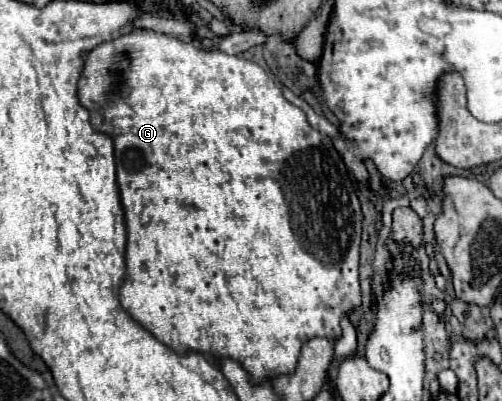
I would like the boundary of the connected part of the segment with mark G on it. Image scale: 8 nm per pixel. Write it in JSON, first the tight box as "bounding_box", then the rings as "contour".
{"bounding_box":[78,29,362,383],"contour":[[[134,29],[128,35],[122,35],[114,41],[106,41],[100,43],[98,47],[94,47],[88,57],[86,57],[86,65],[84,71],[80,75],[78,81],[78,101],[82,107],[86,107],[92,115],[92,123],[94,129],[98,129],[100,133],[106,133],[108,137],[114,137],[114,157],[116,157],[116,181],[120,187],[120,201],[124,207],[124,219],[126,219],[126,277],[124,283],[120,287],[120,303],[122,307],[144,327],[148,329],[160,343],[172,347],[176,353],[186,353],[186,351],[198,351],[204,355],[212,355],[212,357],[230,357],[240,361],[240,365],[252,375],[252,379],[258,383],[262,379],[268,377],[276,377],[282,373],[292,373],[298,361],[298,353],[304,341],[308,341],[310,337],[332,337],[338,339],[340,337],[340,319],[344,313],[348,313],[352,307],[360,305],[360,285],[358,285],[358,249],[360,249],[360,223],[362,223],[362,211],[360,211],[360,203],[350,179],[350,173],[342,161],[342,157],[338,155],[338,151],[334,149],[332,141],[328,137],[322,137],[306,119],[306,113],[298,107],[294,107],[290,101],[286,101],[282,97],[282,89],[280,85],[262,69],[258,67],[254,61],[248,61],[240,55],[228,55],[222,53],[218,49],[210,51],[204,49],[204,45],[200,43],[200,39],[190,39],[190,41],[182,41],[176,37],[170,37],[166,33],[158,33],[158,31],[150,31],[150,29]]]}

